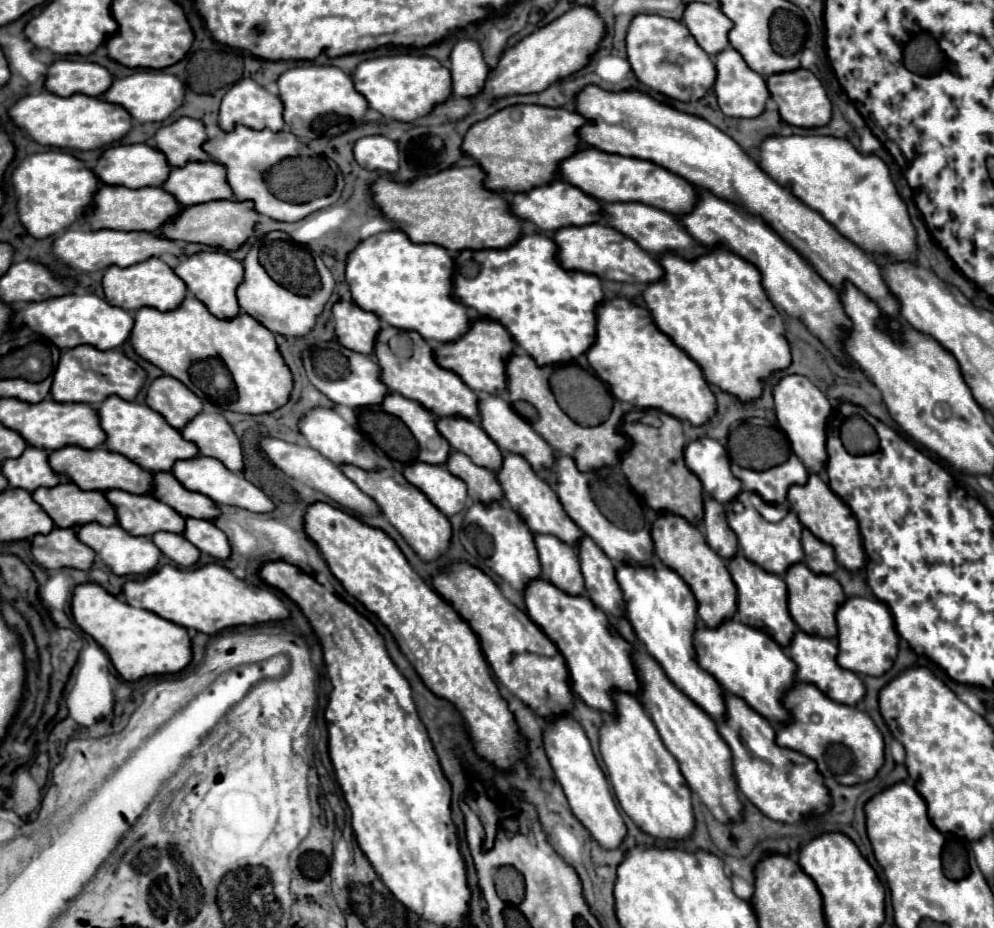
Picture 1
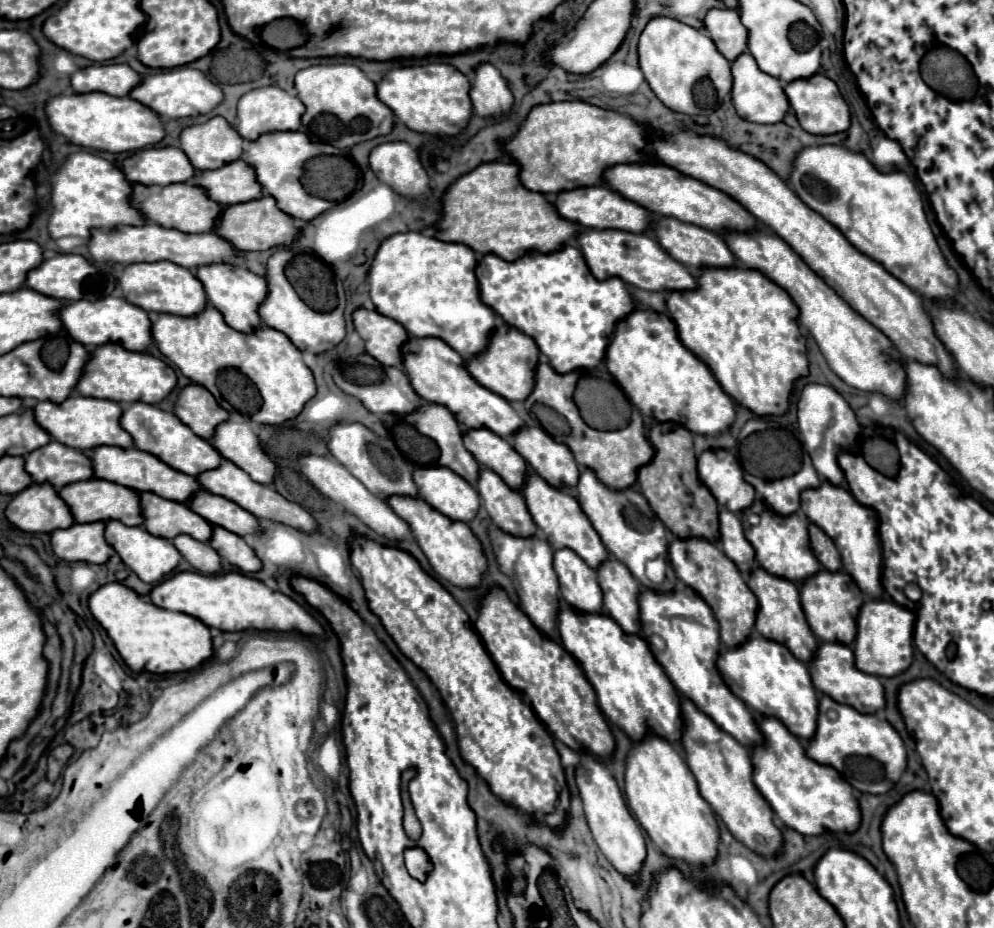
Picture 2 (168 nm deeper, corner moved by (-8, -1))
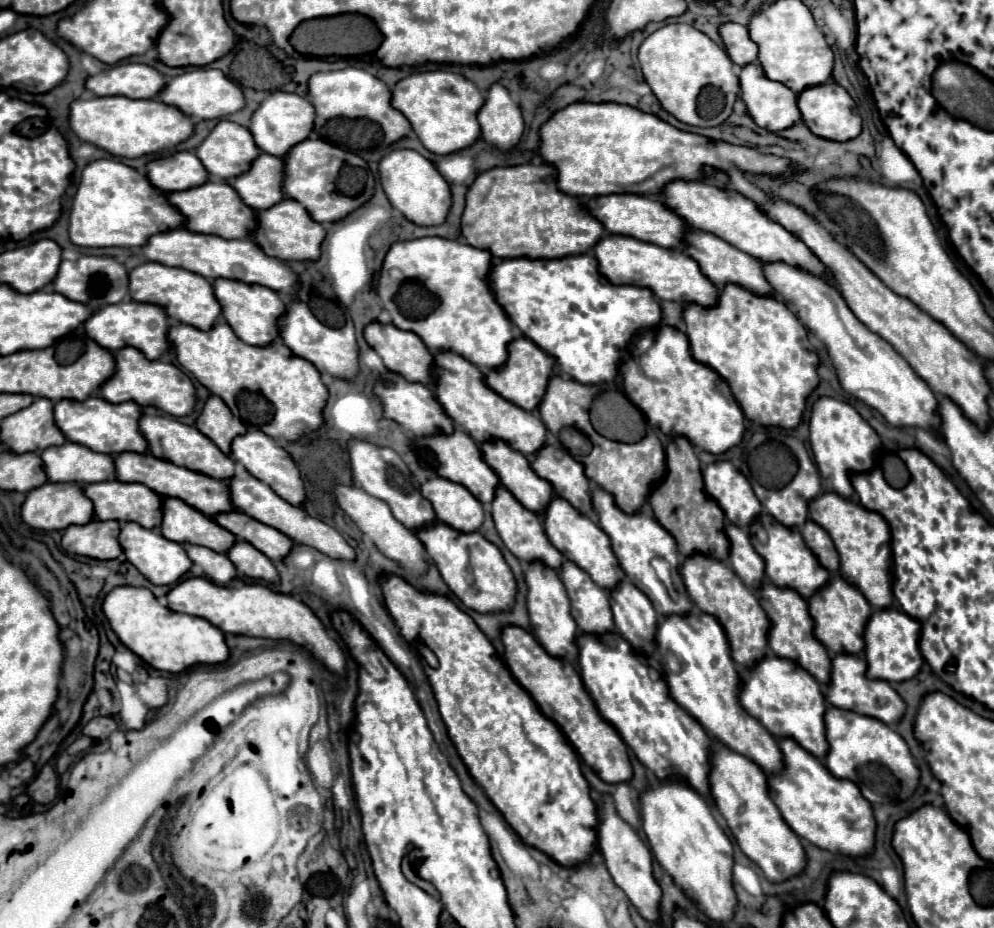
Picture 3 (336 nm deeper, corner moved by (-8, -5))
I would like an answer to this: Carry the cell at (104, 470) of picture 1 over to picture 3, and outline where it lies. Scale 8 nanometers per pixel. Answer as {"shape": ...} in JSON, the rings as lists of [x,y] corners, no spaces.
{"shape":[[[123,452],[123,454],[115,456],[115,468],[117,468],[117,478],[121,482],[141,482],[141,484],[149,486],[151,490],[155,490],[157,494],[161,494],[165,498],[179,498],[207,516],[217,516],[221,512],[235,510],[235,506],[231,502],[229,486],[225,482],[199,474],[199,472],[193,472],[193,470],[187,470],[187,468],[181,468],[181,466],[175,466],[167,460],[159,460],[151,454]]]}

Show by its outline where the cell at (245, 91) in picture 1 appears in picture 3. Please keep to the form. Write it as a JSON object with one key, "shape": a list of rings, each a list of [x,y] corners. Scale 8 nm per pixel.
{"shape":[[[271,92],[269,98],[259,106],[259,110],[253,114],[251,118],[251,134],[255,138],[255,144],[271,154],[271,156],[287,156],[289,150],[299,144],[301,140],[307,140],[311,130],[313,130],[313,120],[315,120],[315,108],[313,104],[297,94],[289,94],[289,92]]]}

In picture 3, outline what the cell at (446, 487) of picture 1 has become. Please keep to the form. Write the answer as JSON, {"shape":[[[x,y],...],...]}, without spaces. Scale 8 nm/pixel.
{"shape":[[[437,476],[421,486],[421,494],[431,502],[437,520],[459,532],[477,532],[483,524],[481,502],[461,484]]]}

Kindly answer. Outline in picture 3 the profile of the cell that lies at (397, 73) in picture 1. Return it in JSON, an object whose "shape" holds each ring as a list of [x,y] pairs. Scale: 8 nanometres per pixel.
{"shape":[[[435,70],[435,72],[417,72],[393,88],[391,104],[411,122],[415,134],[423,142],[423,146],[433,154],[453,154],[463,148],[469,148],[479,136],[481,128],[477,124],[477,112],[485,96],[481,90],[461,74]]]}

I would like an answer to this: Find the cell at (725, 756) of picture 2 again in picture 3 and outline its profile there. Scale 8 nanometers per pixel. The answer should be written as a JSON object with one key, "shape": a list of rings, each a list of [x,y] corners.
{"shape":[[[713,742],[711,764],[711,796],[717,810],[725,816],[733,836],[737,838],[739,848],[749,856],[749,860],[753,860],[765,872],[765,878],[773,884],[785,882],[803,872],[807,866],[803,844],[799,836],[785,824],[775,802],[771,800],[767,774],[761,772],[753,760],[725,748],[721,742]]]}

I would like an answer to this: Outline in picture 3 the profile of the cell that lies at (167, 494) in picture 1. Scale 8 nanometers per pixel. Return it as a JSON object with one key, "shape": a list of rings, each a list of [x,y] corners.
{"shape":[[[243,512],[217,514],[215,522],[219,526],[227,528],[231,534],[235,534],[239,540],[253,544],[273,562],[281,562],[293,548],[291,538],[287,538],[285,534],[281,534],[279,530],[275,530],[267,524],[261,524],[259,520],[253,520],[251,516],[247,516]]]}

